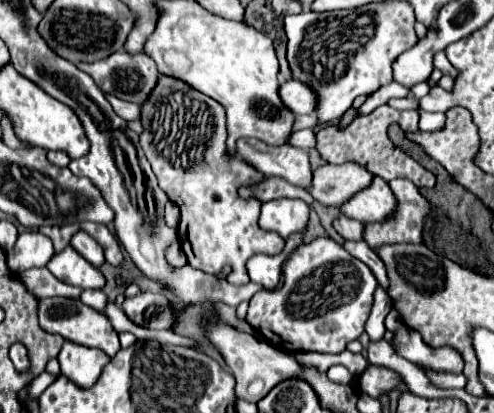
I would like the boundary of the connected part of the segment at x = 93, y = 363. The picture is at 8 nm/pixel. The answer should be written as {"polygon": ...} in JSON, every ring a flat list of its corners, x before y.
{"polygon":[[64,341,58,353,58,361,60,361,62,375,72,379,78,387,92,387,100,377,104,365,110,361,110,357,106,357,106,353,98,349]]}

